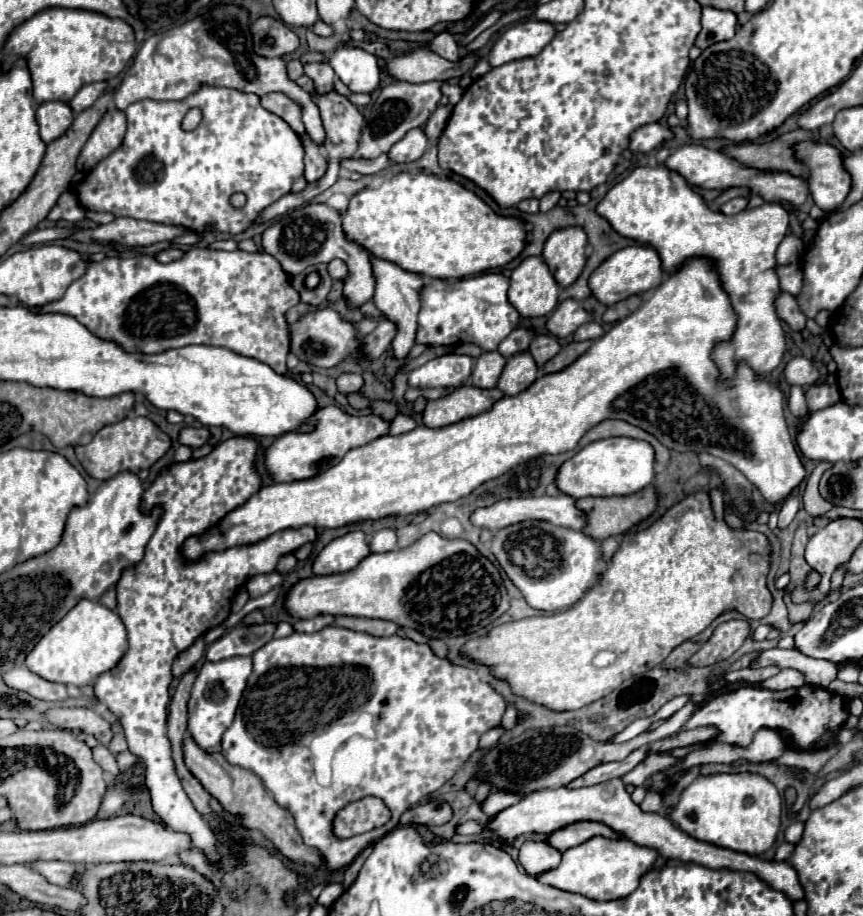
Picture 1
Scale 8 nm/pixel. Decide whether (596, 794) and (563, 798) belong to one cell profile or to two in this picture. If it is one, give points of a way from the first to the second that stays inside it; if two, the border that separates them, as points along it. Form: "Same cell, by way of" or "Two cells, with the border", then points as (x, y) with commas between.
Same cell, by way of (579, 796)

